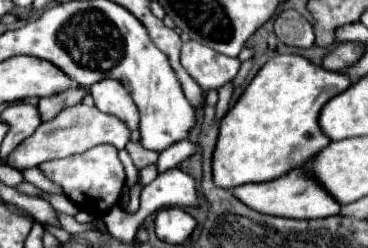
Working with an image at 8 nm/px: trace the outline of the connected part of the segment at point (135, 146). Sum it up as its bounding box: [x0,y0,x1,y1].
[125,141,159,169]

